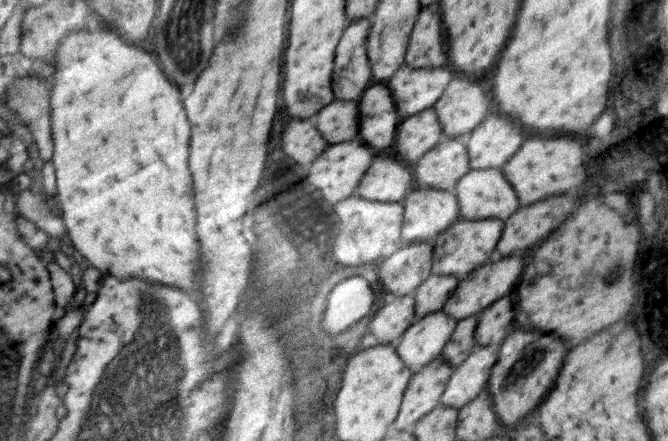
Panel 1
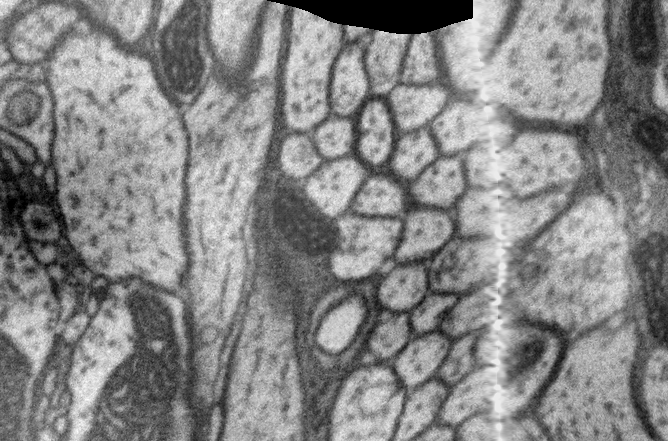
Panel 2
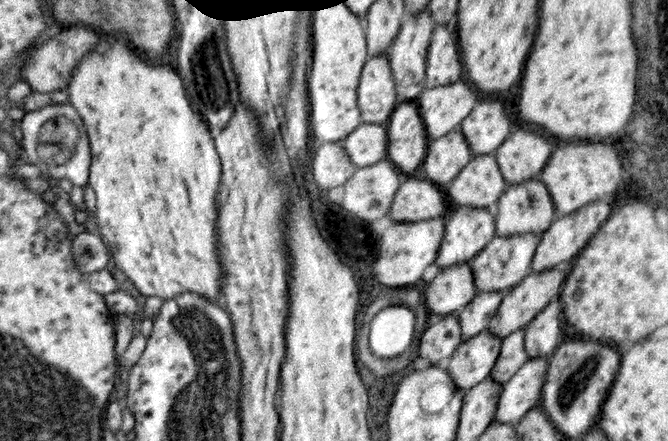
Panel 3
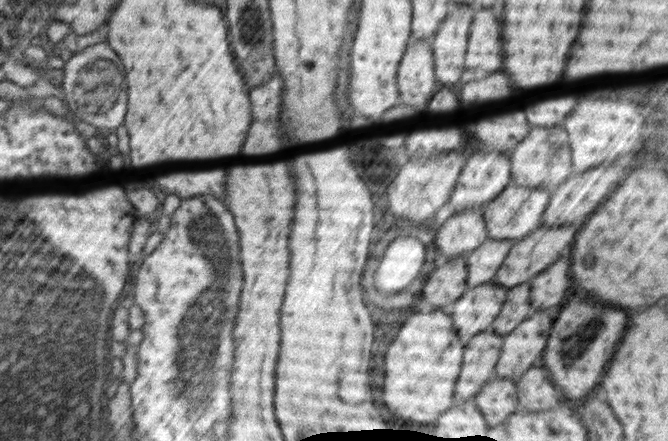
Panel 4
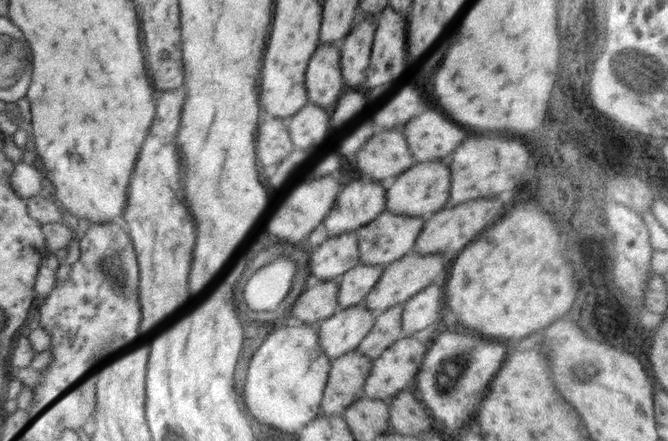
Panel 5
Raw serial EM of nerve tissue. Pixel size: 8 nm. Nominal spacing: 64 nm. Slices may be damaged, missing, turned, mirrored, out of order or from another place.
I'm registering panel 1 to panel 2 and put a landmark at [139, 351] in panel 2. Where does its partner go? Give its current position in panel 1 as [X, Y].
[139, 339]

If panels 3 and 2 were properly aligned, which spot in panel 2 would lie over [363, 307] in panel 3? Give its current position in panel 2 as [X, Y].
[311, 302]

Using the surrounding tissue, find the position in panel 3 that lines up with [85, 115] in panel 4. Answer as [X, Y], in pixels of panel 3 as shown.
[48, 168]

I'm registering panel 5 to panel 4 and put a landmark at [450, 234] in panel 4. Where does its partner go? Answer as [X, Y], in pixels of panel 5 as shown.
[328, 251]

